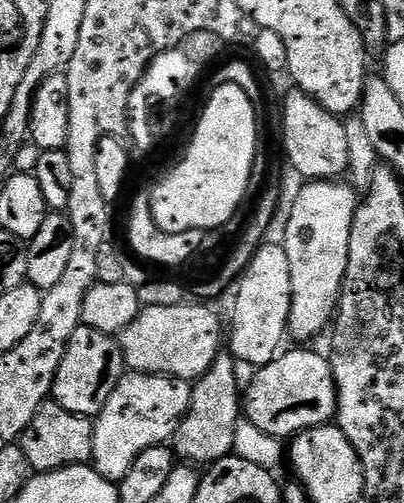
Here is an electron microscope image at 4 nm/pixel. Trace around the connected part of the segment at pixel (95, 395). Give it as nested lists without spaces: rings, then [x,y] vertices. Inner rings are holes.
[[[78,326],[73,336],[69,336],[61,368],[55,373],[51,398],[69,412],[94,419],[101,408],[105,408],[105,400],[113,396],[113,388],[117,388],[124,373],[123,353],[118,341],[105,332],[97,332],[97,328]]]

